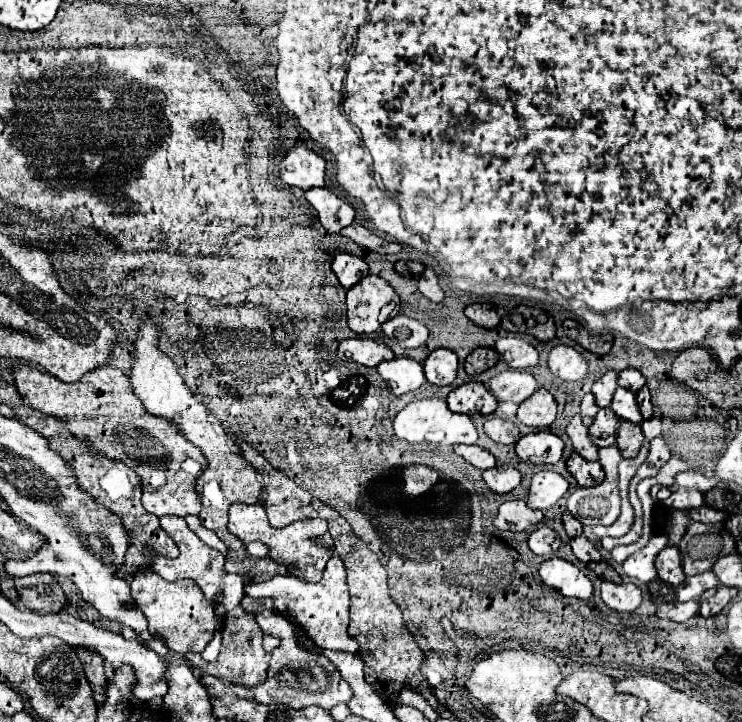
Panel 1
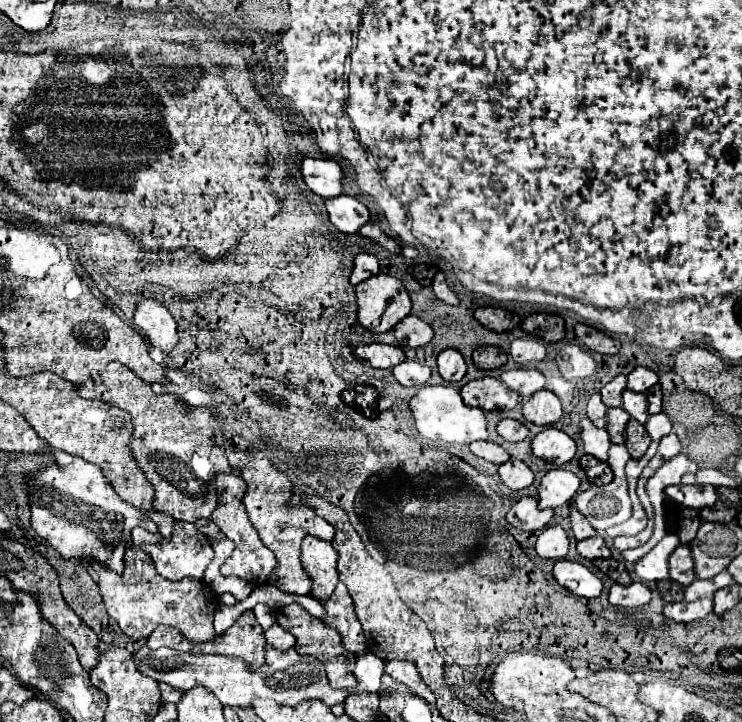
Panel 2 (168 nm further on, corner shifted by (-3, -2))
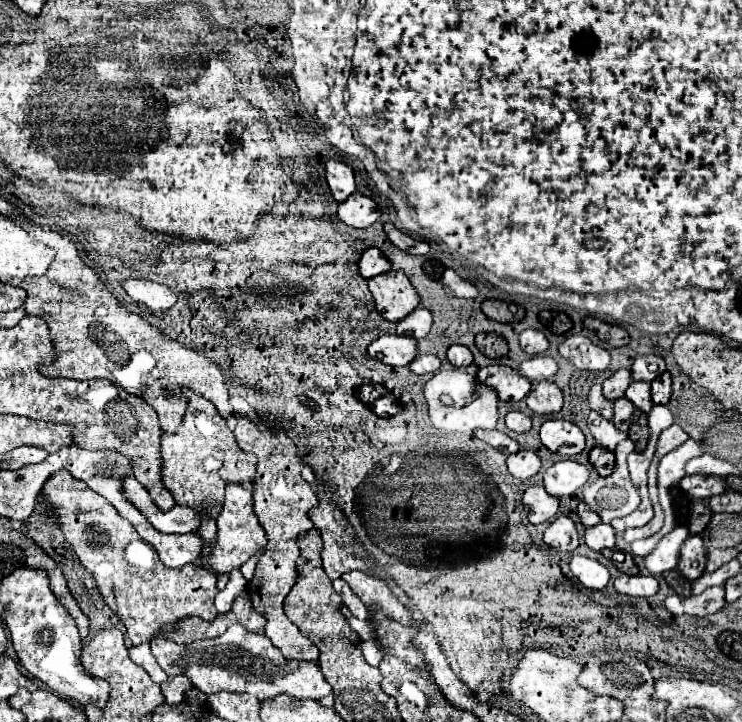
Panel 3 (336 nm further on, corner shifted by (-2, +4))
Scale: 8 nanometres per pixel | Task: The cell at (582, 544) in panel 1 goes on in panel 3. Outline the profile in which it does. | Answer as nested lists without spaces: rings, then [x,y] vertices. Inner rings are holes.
[[[598,524],[592,528],[586,528],[586,544],[594,550],[602,550],[602,548],[614,548],[616,538],[614,538],[614,528],[610,524]]]

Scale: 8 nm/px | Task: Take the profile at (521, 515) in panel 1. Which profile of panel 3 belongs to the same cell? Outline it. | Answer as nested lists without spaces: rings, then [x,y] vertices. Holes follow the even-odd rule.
[[[530,486],[522,498],[522,502],[528,506],[528,520],[532,524],[544,524],[550,522],[560,506],[560,500],[556,496],[550,496],[544,486]]]

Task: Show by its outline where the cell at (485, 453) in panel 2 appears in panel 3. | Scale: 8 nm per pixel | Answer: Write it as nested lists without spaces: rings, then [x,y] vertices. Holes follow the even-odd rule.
[[[474,430],[474,436],[488,442],[494,448],[498,448],[504,454],[514,454],[520,450],[516,440],[512,440],[510,436],[506,436],[504,432],[498,432],[498,430]]]

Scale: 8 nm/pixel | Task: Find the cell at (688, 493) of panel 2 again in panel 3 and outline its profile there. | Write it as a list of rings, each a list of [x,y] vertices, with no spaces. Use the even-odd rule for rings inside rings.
[[[702,474],[684,476],[680,484],[690,496],[696,498],[712,498],[726,490],[726,482],[722,476],[702,476]]]

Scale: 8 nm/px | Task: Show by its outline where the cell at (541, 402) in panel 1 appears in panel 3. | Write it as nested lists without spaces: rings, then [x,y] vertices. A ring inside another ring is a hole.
[[[542,380],[526,396],[526,404],[536,414],[560,412],[562,410],[562,390],[552,380]]]

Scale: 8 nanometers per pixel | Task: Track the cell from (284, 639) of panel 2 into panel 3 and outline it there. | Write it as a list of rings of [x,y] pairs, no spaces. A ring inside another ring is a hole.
[[[236,412],[236,428],[234,436],[238,440],[238,446],[244,452],[252,452],[258,456],[258,472],[254,480],[254,514],[260,522],[260,526],[266,532],[268,544],[262,554],[262,558],[256,564],[256,574],[248,584],[248,596],[256,608],[256,612],[264,614],[266,626],[264,634],[268,640],[284,654],[286,660],[304,660],[304,662],[318,662],[318,648],[302,636],[302,632],[286,618],[282,612],[282,602],[286,594],[292,590],[296,580],[296,560],[298,560],[298,546],[296,538],[300,532],[306,532],[312,528],[312,522],[308,518],[308,510],[318,504],[316,494],[312,492],[310,484],[302,478],[304,460],[300,458],[296,444],[286,436],[280,424],[266,422],[262,414],[258,414],[260,422],[268,428],[270,436],[266,436],[256,420],[250,420],[246,414]]]

